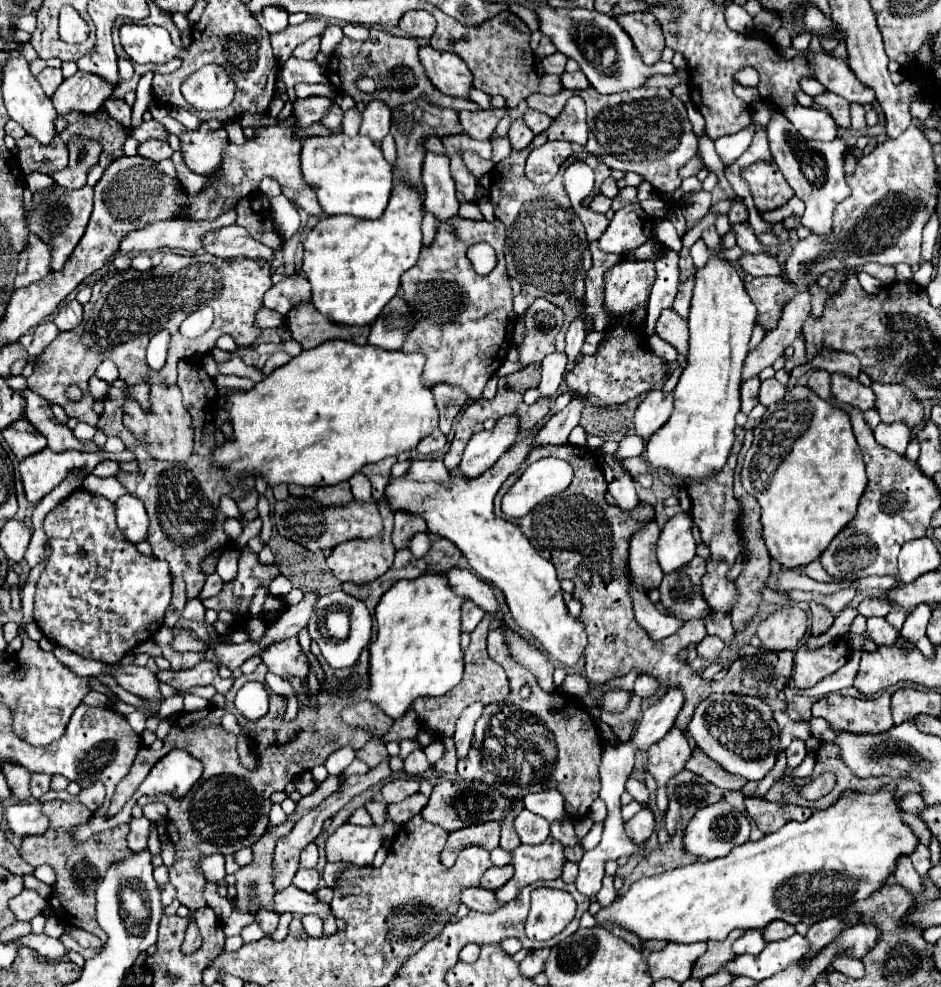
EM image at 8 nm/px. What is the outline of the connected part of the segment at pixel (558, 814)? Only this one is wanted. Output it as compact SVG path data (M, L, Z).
M550 789L550 791L542 791L542 793L532 793L524 797L524 805L528 811L554 821L554 819L568 819L566 811L564 811L564 799L558 791Z

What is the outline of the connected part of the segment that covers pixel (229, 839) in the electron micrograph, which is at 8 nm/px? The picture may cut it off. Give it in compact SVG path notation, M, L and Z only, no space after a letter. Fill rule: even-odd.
M312 645L312 653L318 657L326 673L326 685L320 689L320 713L305 710L299 712L293 721L285 723L282 719L287 709L288 698L285 695L270 693L270 711L266 713L266 717L248 725L250 729L260 733L256 737L260 747L256 769L250 771L240 765L236 753L236 735L230 735L222 729L220 715L214 715L212 707L188 715L182 713L178 719L174 719L172 729L164 739L162 753L168 753L172 749L184 749L204 767L202 777L192 785L192 789L184 797L164 801L168 805L168 835L176 847L176 865L170 867L170 883L176 887L176 899L190 909L190 925L186 927L186 937L182 943L184 955L196 953L202 945L200 931L194 923L194 913L206 905L206 901L202 899L202 887L206 879L200 869L200 861L204 859L204 855L232 855L256 843L268 827L272 793L284 791L286 783L292 781L294 775L310 770L316 765L323 765L326 758L338 750L338 747L348 745L354 751L358 751L370 739L370 733L346 725L340 717L344 701L348 705L348 699L350 703L366 699L368 649L362 651L360 659L352 667L344 669L330 667L322 657L318 645ZM310 727L318 733L312 735ZM204 781L210 781L212 791L202 791Z

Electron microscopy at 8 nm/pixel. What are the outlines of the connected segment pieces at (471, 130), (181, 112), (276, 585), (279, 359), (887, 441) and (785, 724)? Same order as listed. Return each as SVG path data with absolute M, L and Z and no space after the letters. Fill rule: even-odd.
M504 108L492 109L492 111L458 111L460 123L464 127L464 133L470 135L472 139L480 139L480 141L488 141L500 121L500 117L504 115Z
M174 107L174 109L170 109L170 113L172 113L174 119L178 119L178 121L180 121L184 127L188 127L188 129L196 129L196 127L200 127L200 119L198 119L194 113L186 111L186 109Z
M278 575L272 583L270 583L270 593L274 595L278 595L278 597L284 597L284 595L288 595L290 593L290 589L292 589L292 585L290 585L290 581L284 577L284 575Z
M278 351L278 353L274 353L274 355L270 355L270 357L268 357L268 361L266 361L266 365L264 365L262 373L264 373L264 375L270 375L274 369L282 367L282 365L284 365L284 363L288 363L290 359L292 359L292 355Z
M878 425L874 429L874 437L876 441L886 447L886 449L892 449L900 455L906 453L906 445L908 445L908 439L910 439L910 431L906 431L906 427L902 425L894 425L894 427L884 427L884 425Z
M776 711L774 715L778 727L780 727L780 749L786 749L794 739L810 739L810 723L808 721L792 721L786 711Z

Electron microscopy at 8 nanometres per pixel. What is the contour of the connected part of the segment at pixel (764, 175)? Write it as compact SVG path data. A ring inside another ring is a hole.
M752 163L742 171L742 177L748 181L754 205L760 213L782 207L794 195L776 163Z

